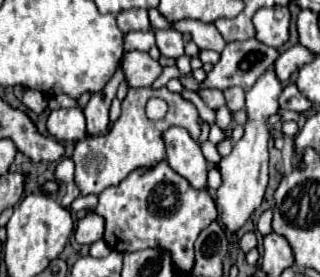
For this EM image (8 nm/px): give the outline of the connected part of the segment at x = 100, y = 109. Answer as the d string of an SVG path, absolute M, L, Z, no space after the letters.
M121 69L115 71L113 79L107 83L107 87L99 93L95 93L89 103L85 105L83 113L87 117L87 133L89 135L99 135L99 133L105 133L109 129L109 107L111 107L111 101L115 97L115 91L117 91L117 85L125 79L125 73Z

